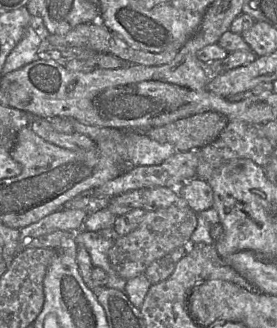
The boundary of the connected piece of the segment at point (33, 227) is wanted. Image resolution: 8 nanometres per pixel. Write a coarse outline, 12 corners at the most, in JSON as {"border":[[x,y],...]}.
{"border":[[59,209],[20,229],[19,251],[32,238],[78,232],[88,214]]}

